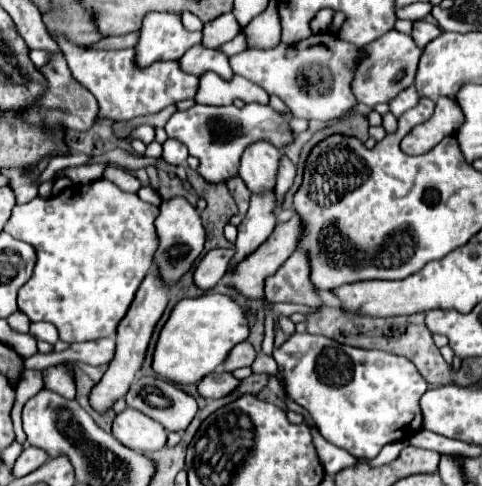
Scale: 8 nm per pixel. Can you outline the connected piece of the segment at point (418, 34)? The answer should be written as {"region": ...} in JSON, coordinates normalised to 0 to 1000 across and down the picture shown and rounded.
{"region":[[[867,41],[855,58],[855,82],[863,86],[867,99],[880,99],[888,86],[896,86],[905,74],[913,74],[913,58],[892,49],[892,45],[880,45],[880,41]]]}

